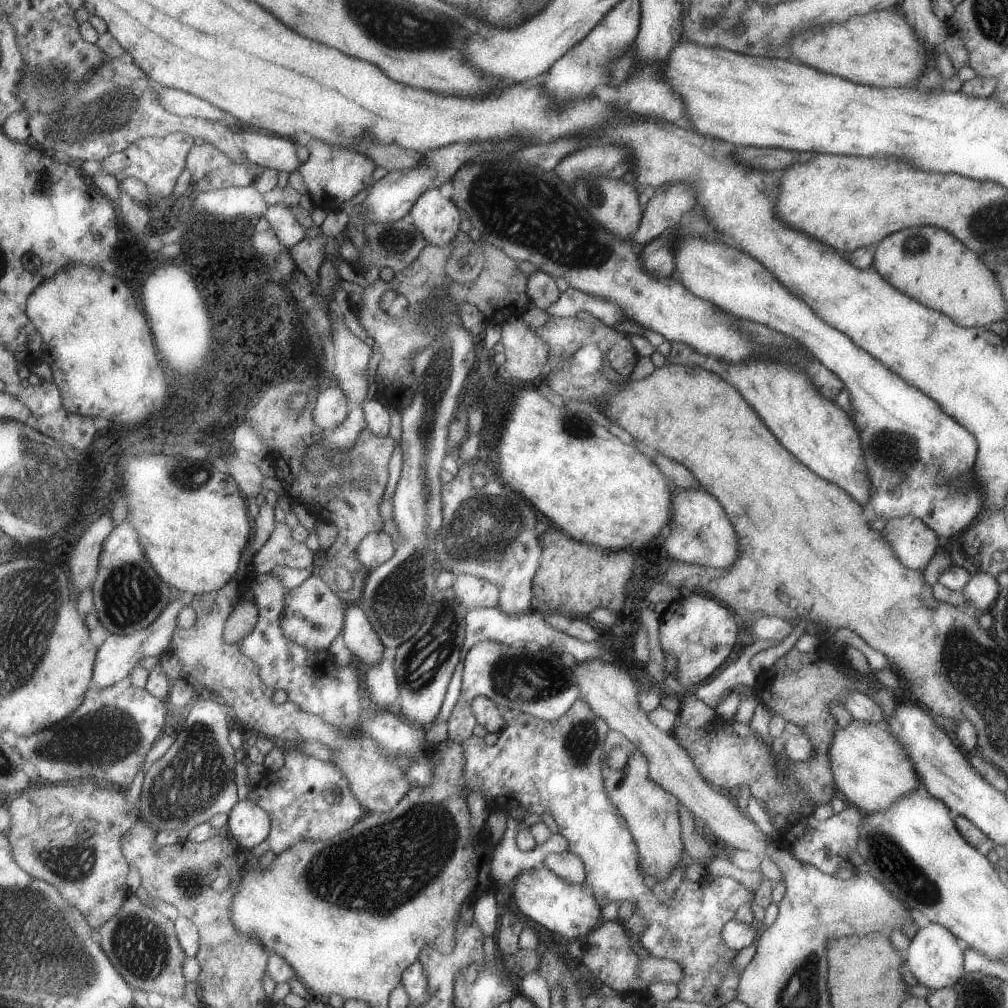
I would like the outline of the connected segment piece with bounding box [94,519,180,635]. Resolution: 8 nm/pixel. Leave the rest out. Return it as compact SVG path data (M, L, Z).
M129 519L114 529L106 541L96 582L96 602L100 621L110 634L133 635L155 624L178 592L160 576L140 542L140 534Z

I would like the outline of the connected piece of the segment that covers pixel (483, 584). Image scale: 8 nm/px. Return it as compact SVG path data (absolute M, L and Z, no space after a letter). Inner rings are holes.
M471 574L459 575L454 587L460 602L463 602L470 611L498 607L502 601L502 591L498 585Z

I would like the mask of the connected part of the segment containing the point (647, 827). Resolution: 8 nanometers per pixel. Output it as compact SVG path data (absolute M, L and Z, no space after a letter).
M618 731L607 734L606 753L613 748L622 748L628 752L628 763L622 770L603 768L608 794L619 807L619 813L627 819L631 833L638 846L640 872L644 876L653 876L657 882L668 879L673 869L685 858L685 844L681 839L681 807L683 804L657 782L649 777L649 764L642 751L626 736Z

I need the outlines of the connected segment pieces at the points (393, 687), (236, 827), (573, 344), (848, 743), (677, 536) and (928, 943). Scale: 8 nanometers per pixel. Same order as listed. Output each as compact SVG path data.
M393 654L387 655L381 665L365 670L367 688L376 703L386 708L398 708L401 702L399 672Z
M241 800L229 814L229 835L242 847L252 851L273 831L273 818L260 803Z
M580 311L573 317L551 316L550 320L548 320L545 325L542 325L537 331L551 346L549 367L554 371L559 369L565 363L565 360L574 357L578 350L586 345L598 346L603 352L603 356L606 356L606 360L610 362L610 366L625 378L628 378L632 370L639 367L636 366L638 354L631 343L630 336L618 331L618 329L614 327L609 327L588 311Z
M853 718L845 728L840 728L837 724L828 754L836 790L847 804L855 805L862 812L887 809L887 806L894 801L899 801L908 793L915 793L920 787L924 787L919 773L915 770L914 763L906 754L901 742L893 737L884 720L867 723Z
M671 488L671 521L661 542L676 561L717 569L732 566L739 558L738 537L723 506L704 489Z
M931 922L925 928L918 929L905 954L906 963L917 984L930 991L952 988L964 974L964 948L962 942L947 928Z

